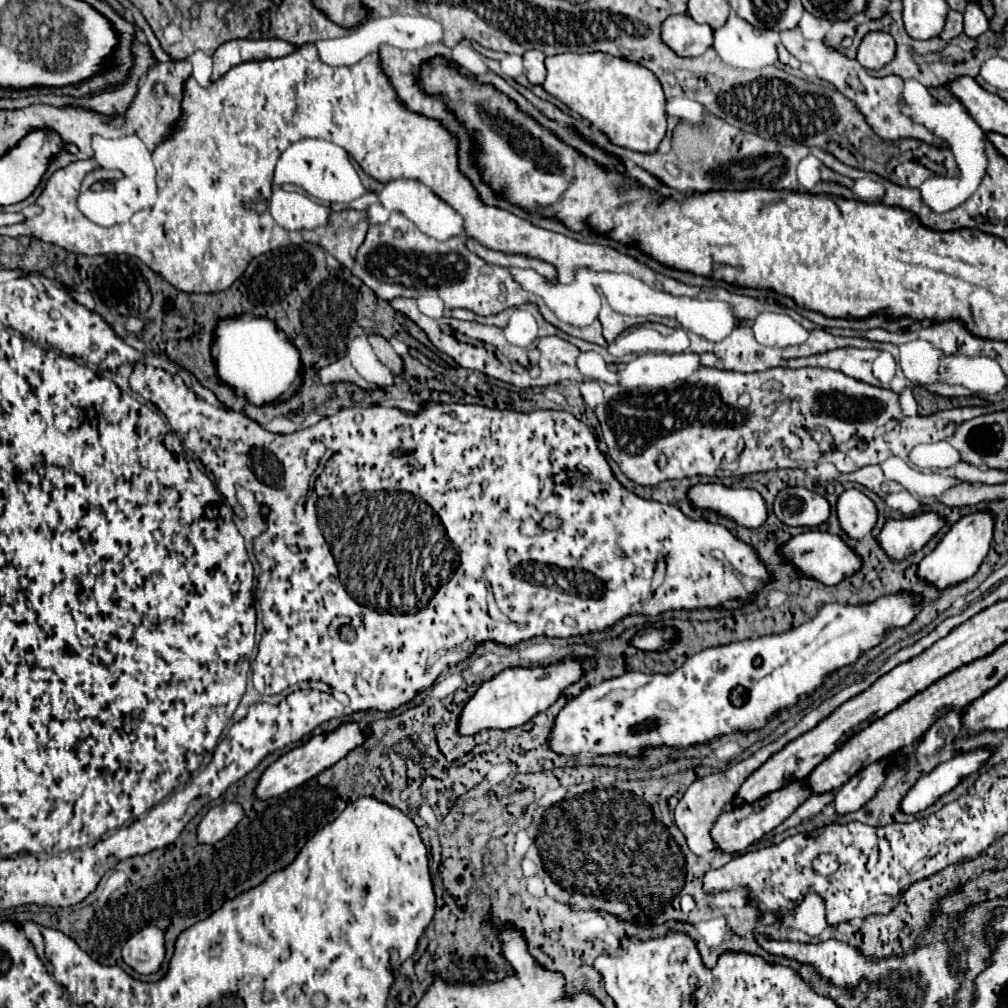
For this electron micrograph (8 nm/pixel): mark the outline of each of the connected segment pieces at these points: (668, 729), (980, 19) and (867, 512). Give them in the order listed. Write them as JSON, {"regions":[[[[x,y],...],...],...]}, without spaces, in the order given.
{"regions":[[[[908,593],[886,595],[862,607],[838,603],[824,605],[816,617],[786,633],[704,649],[688,657],[672,675],[644,675],[628,671],[622,677],[602,681],[596,687],[586,687],[582,695],[568,701],[556,717],[556,725],[550,735],[552,749],[562,755],[576,755],[580,751],[588,751],[588,747],[592,747],[594,755],[638,755],[644,745],[688,747],[694,743],[706,743],[722,733],[760,729],[776,711],[794,705],[796,699],[804,699],[808,691],[820,687],[830,671],[852,665],[862,651],[878,645],[888,627],[910,623],[916,611],[920,611],[920,597]]],[[[976,1],[968,3],[966,11],[964,11],[964,33],[972,39],[980,37],[986,29],[988,29],[988,17],[984,15],[984,11],[980,9],[980,5]]],[[[846,489],[838,497],[836,513],[842,531],[850,539],[862,539],[862,535],[868,535],[878,519],[874,503],[858,489]]]]}

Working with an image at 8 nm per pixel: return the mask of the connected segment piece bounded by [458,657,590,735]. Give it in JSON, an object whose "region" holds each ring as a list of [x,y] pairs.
{"region":[[[566,657],[562,663],[554,663],[548,667],[510,667],[484,681],[482,687],[474,693],[474,697],[466,703],[458,731],[460,735],[474,735],[484,729],[510,729],[528,723],[534,715],[546,711],[558,697],[564,693],[566,687],[578,683],[586,673],[590,659],[582,657]]]}

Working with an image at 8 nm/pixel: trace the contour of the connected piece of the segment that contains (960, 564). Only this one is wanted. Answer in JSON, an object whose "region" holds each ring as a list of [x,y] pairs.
{"region":[[[982,511],[966,515],[960,521],[956,521],[942,537],[942,541],[936,545],[936,549],[918,563],[916,577],[922,579],[926,585],[934,585],[938,591],[954,587],[970,579],[978,571],[984,557],[988,555],[990,541],[992,541],[992,515]]]}

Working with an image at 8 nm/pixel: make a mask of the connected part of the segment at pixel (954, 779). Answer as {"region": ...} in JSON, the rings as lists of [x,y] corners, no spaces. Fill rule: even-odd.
{"region":[[[976,749],[964,755],[950,759],[948,763],[940,763],[932,773],[918,779],[918,783],[906,793],[902,801],[904,813],[918,813],[930,807],[938,797],[954,789],[962,777],[976,771],[990,757],[988,749]]]}

